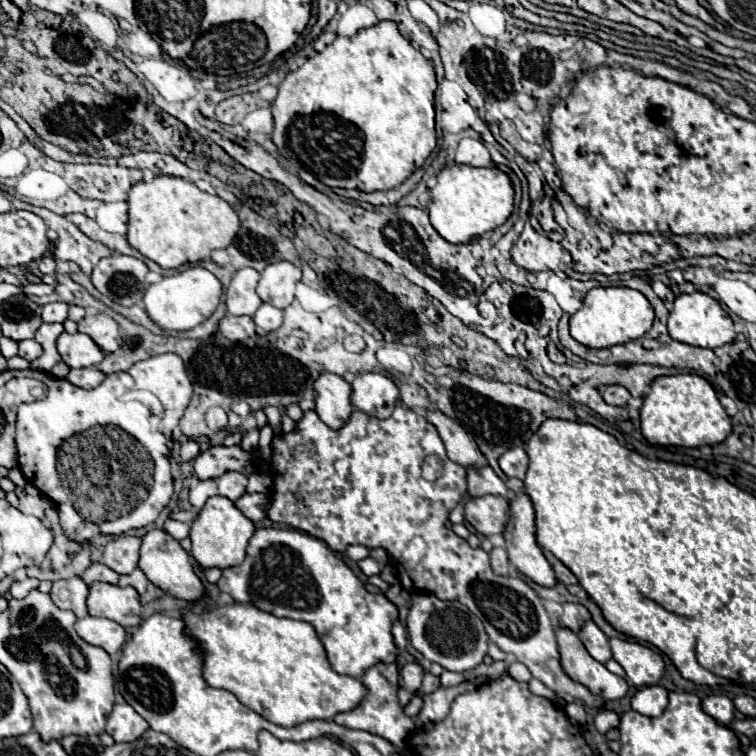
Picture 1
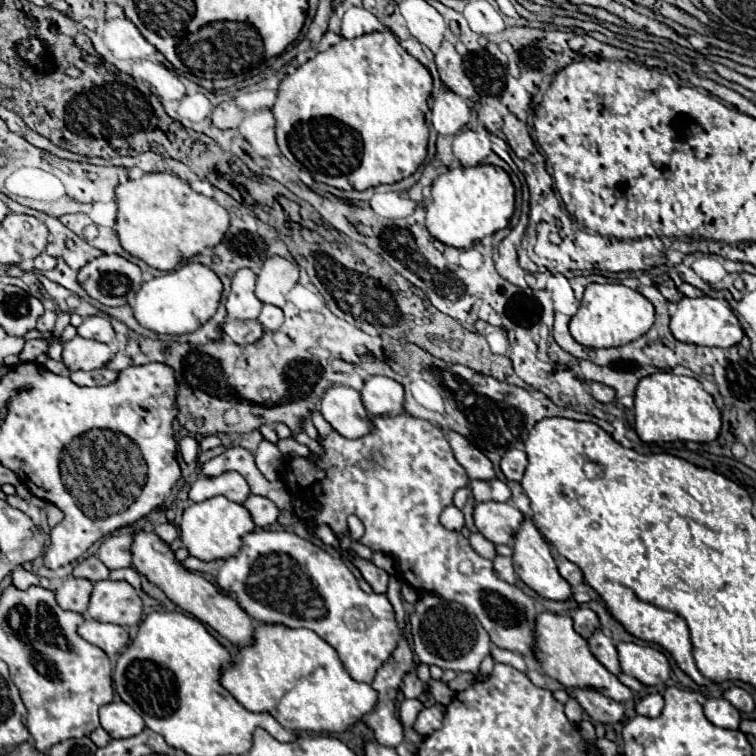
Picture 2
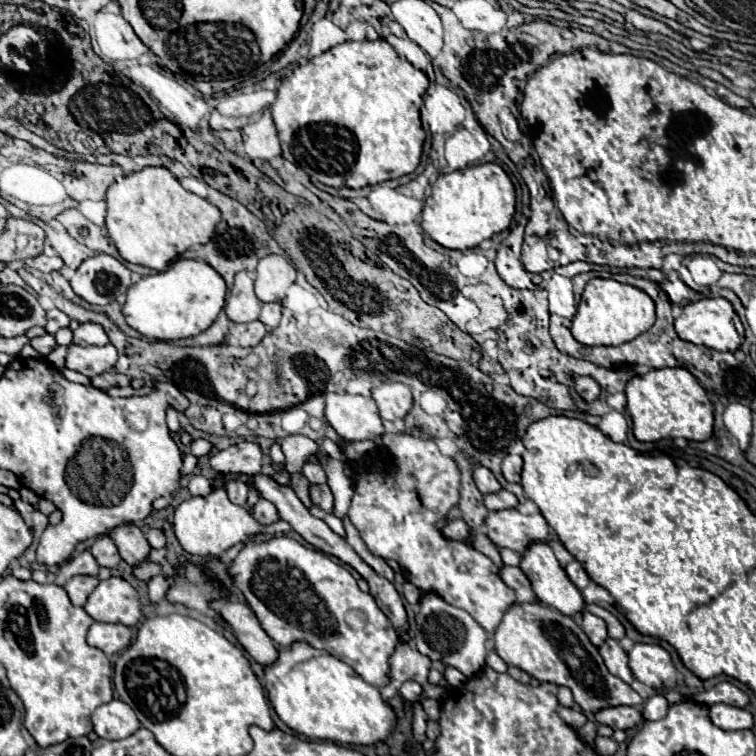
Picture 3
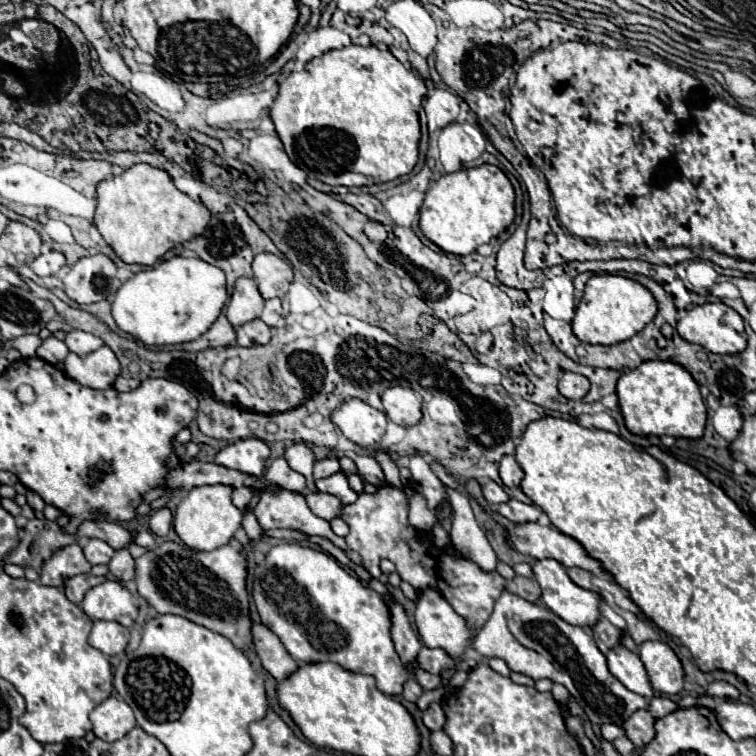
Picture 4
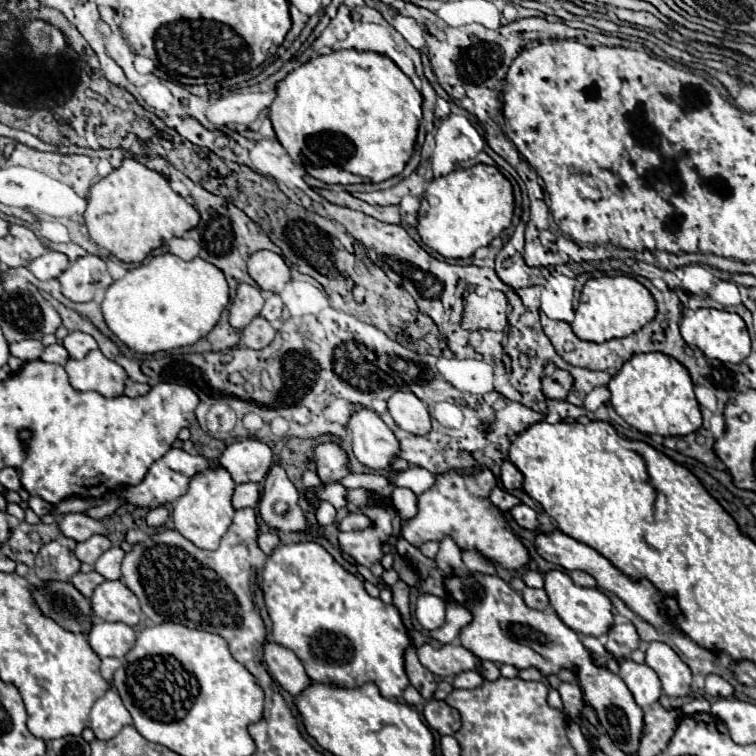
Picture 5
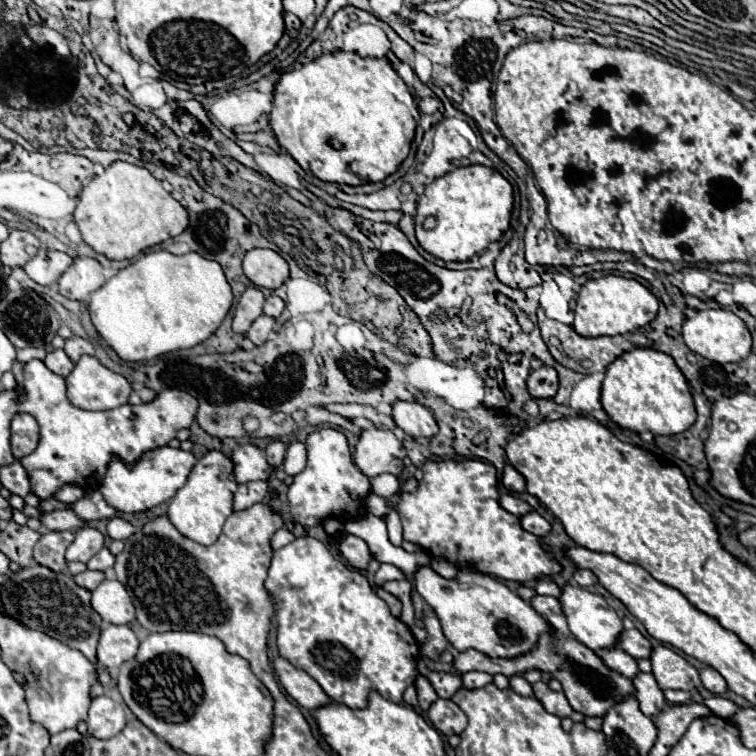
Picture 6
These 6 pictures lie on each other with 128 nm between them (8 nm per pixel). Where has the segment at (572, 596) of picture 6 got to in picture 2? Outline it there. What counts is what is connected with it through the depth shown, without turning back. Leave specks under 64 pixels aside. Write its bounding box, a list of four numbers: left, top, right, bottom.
[512,516,570,600]

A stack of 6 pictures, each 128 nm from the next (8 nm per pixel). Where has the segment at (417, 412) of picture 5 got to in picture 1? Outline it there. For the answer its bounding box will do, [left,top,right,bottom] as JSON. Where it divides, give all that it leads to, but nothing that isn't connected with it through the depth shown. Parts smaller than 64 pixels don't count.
[352,374,400,418]

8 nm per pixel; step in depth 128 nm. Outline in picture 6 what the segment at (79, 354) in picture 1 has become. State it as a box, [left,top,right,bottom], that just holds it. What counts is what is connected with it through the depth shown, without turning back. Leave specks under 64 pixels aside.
[66,356,130,410]

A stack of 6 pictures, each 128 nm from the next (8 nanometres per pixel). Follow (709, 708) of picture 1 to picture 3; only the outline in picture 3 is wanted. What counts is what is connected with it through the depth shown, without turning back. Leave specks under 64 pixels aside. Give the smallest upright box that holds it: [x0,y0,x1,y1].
[710,704,754,730]

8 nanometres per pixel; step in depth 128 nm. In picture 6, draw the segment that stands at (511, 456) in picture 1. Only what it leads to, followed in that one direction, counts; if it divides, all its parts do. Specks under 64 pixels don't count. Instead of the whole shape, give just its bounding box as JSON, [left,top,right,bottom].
[502,464,526,492]

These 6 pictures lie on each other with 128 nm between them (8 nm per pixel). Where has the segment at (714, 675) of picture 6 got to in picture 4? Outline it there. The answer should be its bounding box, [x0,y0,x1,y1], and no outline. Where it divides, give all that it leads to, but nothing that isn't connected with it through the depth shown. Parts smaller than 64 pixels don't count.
[706,682,740,700]

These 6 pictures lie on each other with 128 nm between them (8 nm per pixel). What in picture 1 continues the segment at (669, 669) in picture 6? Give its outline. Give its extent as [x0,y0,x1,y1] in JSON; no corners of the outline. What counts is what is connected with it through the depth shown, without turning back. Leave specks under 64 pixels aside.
[610,638,664,686]

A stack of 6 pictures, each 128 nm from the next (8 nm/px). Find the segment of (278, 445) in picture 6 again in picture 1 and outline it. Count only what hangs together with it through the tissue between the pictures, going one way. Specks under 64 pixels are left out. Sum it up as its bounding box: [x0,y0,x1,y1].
[234,494,270,522]

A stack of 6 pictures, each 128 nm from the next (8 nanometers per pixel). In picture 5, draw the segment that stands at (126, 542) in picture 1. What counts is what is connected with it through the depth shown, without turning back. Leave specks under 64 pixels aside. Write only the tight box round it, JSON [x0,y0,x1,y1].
[74,536,110,564]

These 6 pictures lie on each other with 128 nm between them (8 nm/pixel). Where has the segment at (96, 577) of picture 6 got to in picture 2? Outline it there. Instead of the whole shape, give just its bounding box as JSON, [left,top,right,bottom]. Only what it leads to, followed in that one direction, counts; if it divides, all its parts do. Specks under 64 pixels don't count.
[56,578,92,614]

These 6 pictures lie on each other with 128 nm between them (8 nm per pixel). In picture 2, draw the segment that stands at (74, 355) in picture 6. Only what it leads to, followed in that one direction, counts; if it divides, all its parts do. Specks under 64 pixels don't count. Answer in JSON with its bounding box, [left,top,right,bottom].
[78,316,116,344]

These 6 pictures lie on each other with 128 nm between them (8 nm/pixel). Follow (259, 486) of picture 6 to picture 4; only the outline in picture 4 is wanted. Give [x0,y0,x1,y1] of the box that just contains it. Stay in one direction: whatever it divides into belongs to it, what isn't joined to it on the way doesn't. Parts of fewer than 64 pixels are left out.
[232,488,252,510]

